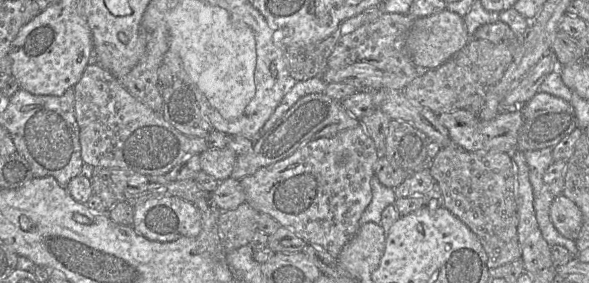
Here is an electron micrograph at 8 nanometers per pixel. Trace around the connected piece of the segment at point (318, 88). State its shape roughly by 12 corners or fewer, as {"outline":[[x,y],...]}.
{"outline":[[322,76],[291,84],[263,126],[266,133],[302,97],[324,93]]}

